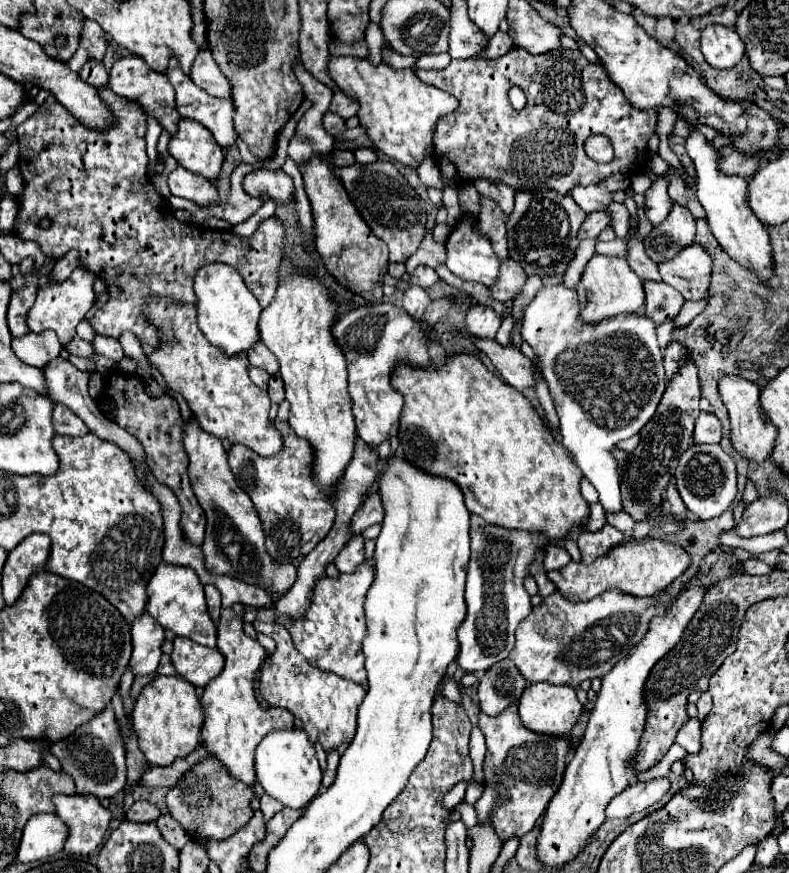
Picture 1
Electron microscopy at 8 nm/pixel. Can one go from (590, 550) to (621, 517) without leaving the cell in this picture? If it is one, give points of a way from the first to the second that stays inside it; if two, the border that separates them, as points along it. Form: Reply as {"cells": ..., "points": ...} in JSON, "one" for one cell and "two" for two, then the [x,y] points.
{"cells":"two","points":[[607,523],[610,523],[613,527],[616,527],[617,529],[619,529],[619,531],[622,531],[624,534],[626,534],[626,540]]}

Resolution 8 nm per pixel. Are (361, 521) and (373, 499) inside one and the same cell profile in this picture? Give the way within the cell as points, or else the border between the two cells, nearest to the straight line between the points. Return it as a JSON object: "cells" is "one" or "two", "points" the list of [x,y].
{"cells":"one","points":[[367,510]]}

